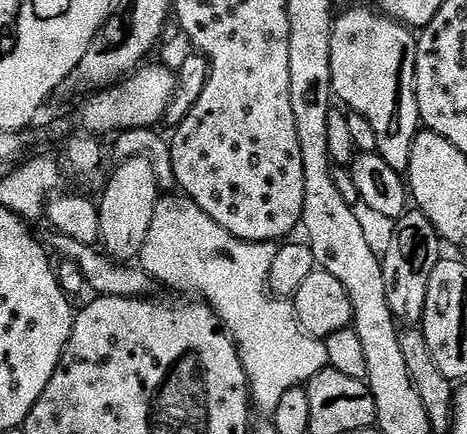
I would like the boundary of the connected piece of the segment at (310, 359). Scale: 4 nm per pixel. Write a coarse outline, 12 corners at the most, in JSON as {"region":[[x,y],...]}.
{"region":[[159,199],[140,267],[205,302],[272,418],[328,367],[275,298],[279,245]]}

